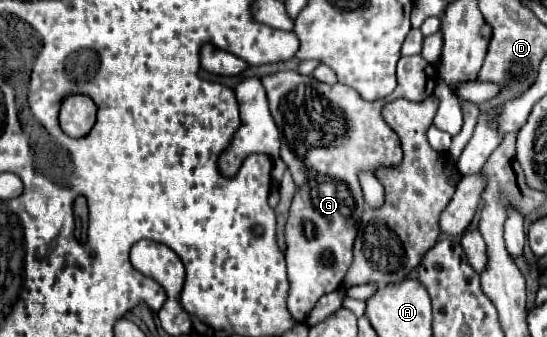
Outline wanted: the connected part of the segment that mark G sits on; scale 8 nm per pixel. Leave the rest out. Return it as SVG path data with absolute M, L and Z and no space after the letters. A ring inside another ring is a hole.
M421 55L401 57L395 93L375 101L365 101L355 89L341 83L329 89L329 85L297 71L281 71L265 77L261 83L281 135L281 159L289 165L299 187L285 225L285 259L289 279L287 309L291 317L303 321L321 295L341 287L351 267L357 225L363 213L359 173L369 171L375 175L381 167L397 167L401 163L401 141L383 121L381 107L399 97L423 101L435 89L435 71Z

